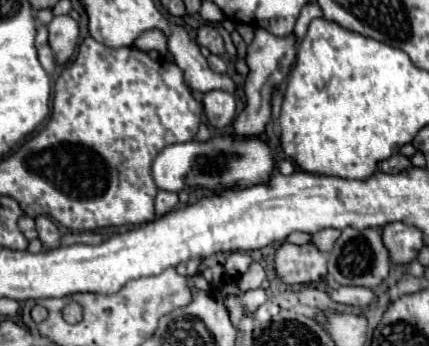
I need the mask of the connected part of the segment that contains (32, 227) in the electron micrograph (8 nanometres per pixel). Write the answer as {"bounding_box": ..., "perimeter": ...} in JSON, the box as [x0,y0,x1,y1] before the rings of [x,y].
{"bounding_box":[18,216,38,240],"perimeter":[[[22,216],[18,220],[18,226],[20,226],[20,232],[28,238],[28,240],[34,240],[38,234],[36,234],[36,224],[34,224],[34,218],[30,216]]]}

